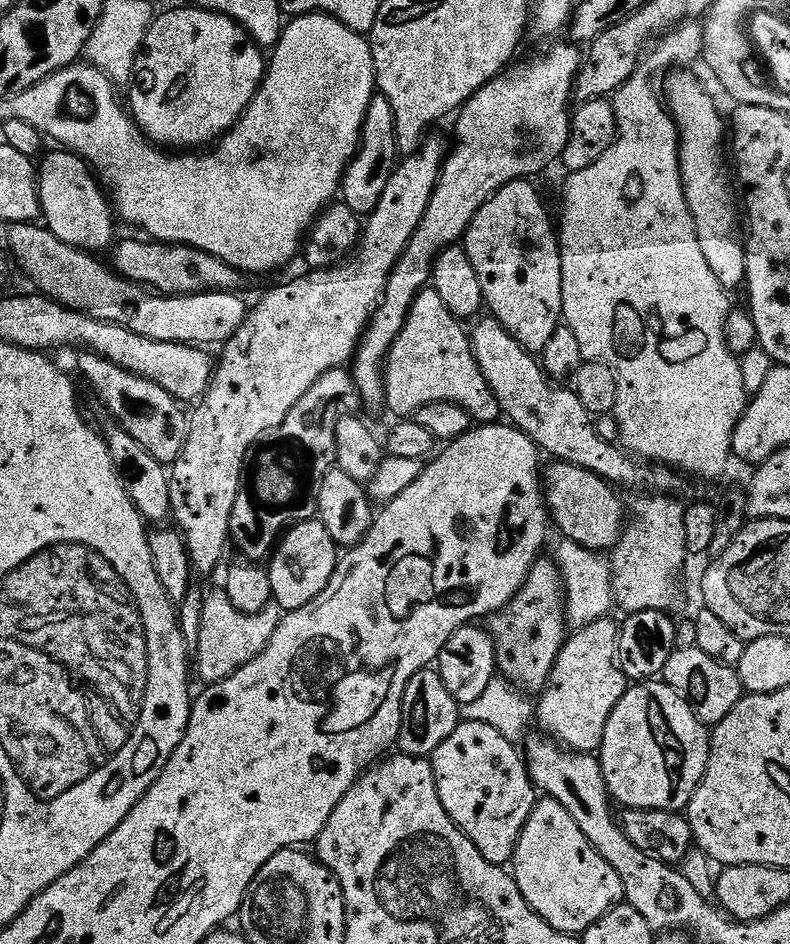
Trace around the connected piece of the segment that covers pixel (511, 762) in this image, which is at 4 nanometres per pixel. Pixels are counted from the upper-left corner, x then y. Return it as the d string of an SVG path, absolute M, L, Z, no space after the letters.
M461 720L454 734L450 734L450 738L446 738L446 742L442 742L442 746L432 752L430 759L438 786L438 798L442 798L446 814L450 814L452 821L468 835L470 842L478 846L486 862L507 865L516 855L518 838L538 799L538 789L528 774L528 766L521 749L502 738L502 734L494 730L494 726L486 726L486 722Z

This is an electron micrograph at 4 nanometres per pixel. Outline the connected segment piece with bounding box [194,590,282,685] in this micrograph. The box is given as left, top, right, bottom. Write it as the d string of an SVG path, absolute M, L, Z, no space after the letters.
M223 590L209 591L204 597L202 610L202 630L198 634L198 642L194 646L194 666L200 670L205 685L218 684L230 674L234 674L246 662L250 662L258 654L266 650L274 630L278 630L282 609L275 602L267 604L259 616L242 614L230 602Z

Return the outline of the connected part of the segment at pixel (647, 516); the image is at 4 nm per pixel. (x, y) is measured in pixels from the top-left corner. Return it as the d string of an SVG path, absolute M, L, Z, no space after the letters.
M644 494L644 497L637 502L636 505L631 505L630 519L627 521L626 527L622 535L620 535L620 540L616 544L615 548L611 549L610 552L610 563L612 565L612 595L614 597L614 604L617 609L621 608L624 614L631 614L634 612L641 612L642 610L658 610L659 612L668 612L672 610L672 607L680 600L680 571L684 568L684 563L690 560L690 553L688 547L686 546L686 522L684 521L684 510L685 505L681 503L679 499L673 498L671 496L662 496L659 494Z

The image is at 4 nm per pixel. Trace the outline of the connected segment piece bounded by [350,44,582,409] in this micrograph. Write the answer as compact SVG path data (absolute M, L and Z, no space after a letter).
M556 44L545 52L537 54L533 60L525 62L521 68L513 67L503 74L491 80L488 84L477 90L470 97L464 107L459 109L456 120L456 140L460 145L451 149L450 155L445 159L444 168L440 172L440 181L436 183L434 194L430 198L430 206L426 206L426 214L402 258L394 266L390 278L386 282L384 296L368 328L360 337L360 347L356 349L356 355L350 364L352 380L356 383L356 390L360 394L360 404L369 404L372 408L385 407L384 398L384 370L388 358L388 352L394 346L398 334L406 326L408 311L412 309L412 303L416 301L416 295L429 287L432 279L432 264L437 256L449 246L456 246L463 241L464 235L476 212L482 210L482 206L502 186L506 186L511 180L523 180L536 178L543 168L548 168L552 163L559 161L564 155L564 148L568 145L568 129L570 127L570 107L574 100L576 75L580 69L582 59L581 49L576 49L572 44Z

